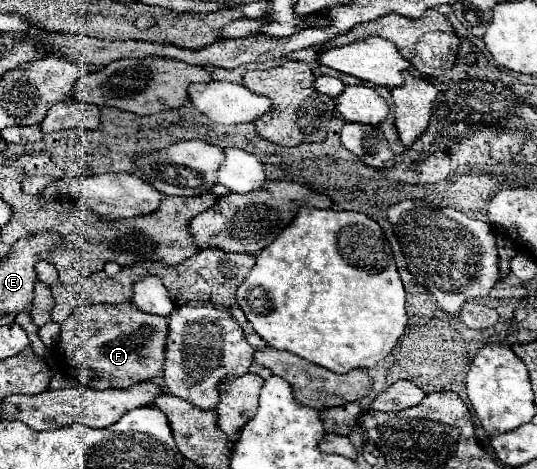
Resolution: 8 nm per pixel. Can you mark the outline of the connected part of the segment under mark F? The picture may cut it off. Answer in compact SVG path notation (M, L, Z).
M132 302L80 306L62 322L54 358L64 370L76 370L90 378L106 380L112 388L130 388L136 382L162 376L166 336L168 320L164 316L146 314Z

